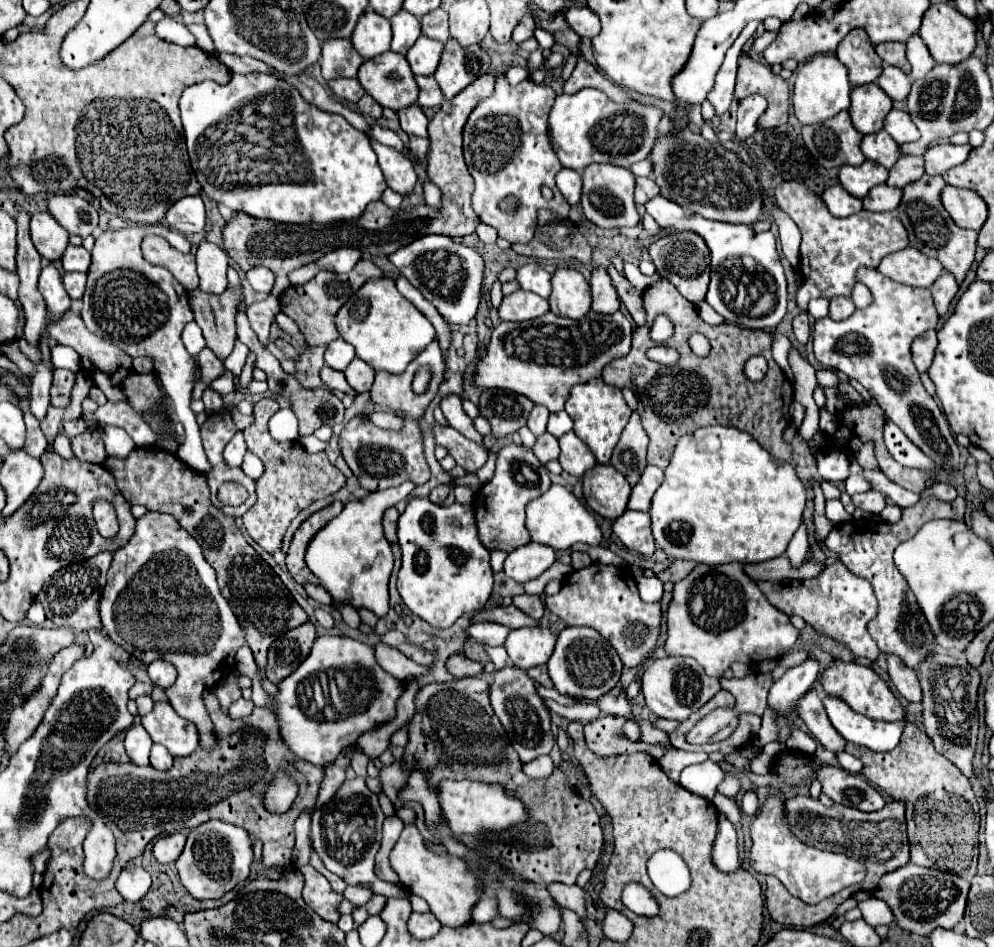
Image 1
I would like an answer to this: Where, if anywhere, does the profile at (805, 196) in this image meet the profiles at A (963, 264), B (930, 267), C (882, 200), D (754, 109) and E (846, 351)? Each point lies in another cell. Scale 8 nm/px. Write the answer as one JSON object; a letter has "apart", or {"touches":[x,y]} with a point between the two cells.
{"A":{"touches":[903,226]},"B":{"touches":[890,253]},"C":{"touches":[878,211]},"D":"apart","E":{"touches":[865,267]}}

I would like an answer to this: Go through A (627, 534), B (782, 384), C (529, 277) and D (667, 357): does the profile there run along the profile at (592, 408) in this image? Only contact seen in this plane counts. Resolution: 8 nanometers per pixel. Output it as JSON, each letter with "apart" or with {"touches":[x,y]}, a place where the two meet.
{"A":"apart","B":{"touches":[610,383]},"C":"apart","D":"apart"}

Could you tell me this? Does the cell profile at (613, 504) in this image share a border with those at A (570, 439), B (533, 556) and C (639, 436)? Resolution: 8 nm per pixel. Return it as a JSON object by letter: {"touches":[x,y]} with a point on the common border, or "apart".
{"A":{"touches":[587,470]},"B":"apart","C":{"touches":[621,473]}}

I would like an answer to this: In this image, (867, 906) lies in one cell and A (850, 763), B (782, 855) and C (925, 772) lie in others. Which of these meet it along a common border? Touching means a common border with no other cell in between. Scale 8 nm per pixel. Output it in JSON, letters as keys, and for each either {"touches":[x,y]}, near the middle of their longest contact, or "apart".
{"A":"apart","B":"apart","C":"apart"}

